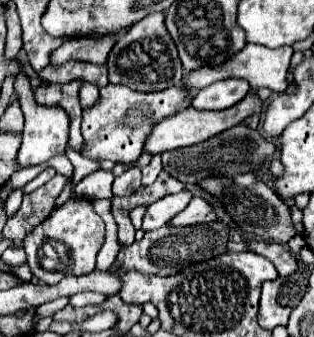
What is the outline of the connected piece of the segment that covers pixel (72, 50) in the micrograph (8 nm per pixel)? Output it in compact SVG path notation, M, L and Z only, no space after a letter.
M122 30L122 34L110 34L110 38L68 40L58 50L52 52L50 64L56 66L56 64L64 64L66 60L86 60L86 62L94 62L94 64L104 64L114 42L118 42L124 34L126 34L126 30Z

